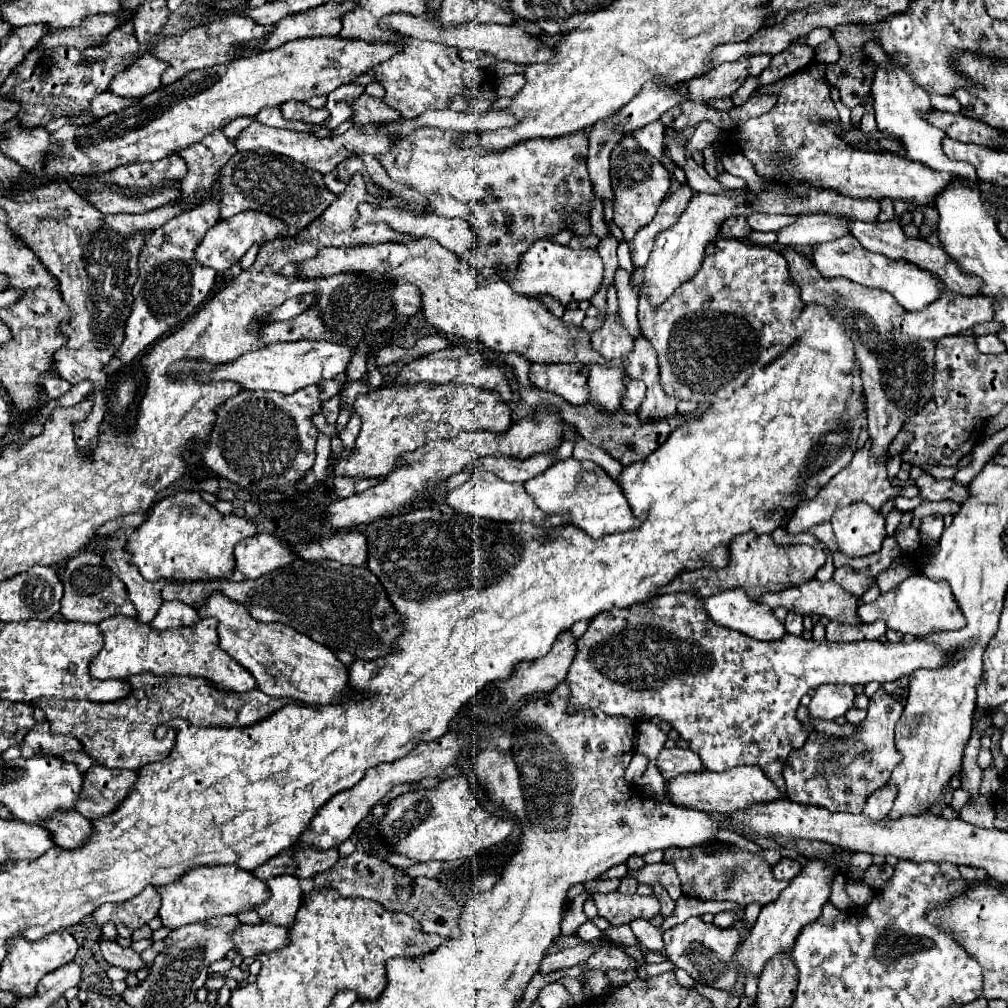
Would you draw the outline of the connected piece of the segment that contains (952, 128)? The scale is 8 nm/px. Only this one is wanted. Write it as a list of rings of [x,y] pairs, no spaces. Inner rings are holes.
[[[931,111],[929,123],[943,129],[951,139],[963,141],[963,143],[977,143],[985,147],[997,145],[1003,131],[997,131],[993,127],[987,127],[987,123],[969,119],[961,113],[943,113],[943,111]]]

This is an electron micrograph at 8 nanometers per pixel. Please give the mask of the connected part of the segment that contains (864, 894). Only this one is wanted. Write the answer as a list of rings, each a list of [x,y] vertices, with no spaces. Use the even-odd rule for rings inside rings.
[[[855,879],[847,881],[845,891],[847,891],[847,895],[851,897],[851,901],[853,901],[857,907],[865,907],[865,905],[873,899],[873,895],[875,895],[875,891],[873,891],[867,883],[855,881]]]

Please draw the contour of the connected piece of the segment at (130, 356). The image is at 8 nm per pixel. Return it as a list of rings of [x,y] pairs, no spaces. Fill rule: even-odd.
[[[211,187],[211,195],[203,203],[199,203],[191,211],[181,213],[177,219],[171,219],[167,225],[155,229],[141,249],[139,279],[133,287],[133,311],[129,315],[129,321],[125,323],[125,341],[105,367],[105,373],[121,371],[121,379],[117,381],[117,393],[111,397],[111,409],[115,415],[123,415],[127,411],[137,389],[133,377],[123,375],[125,367],[129,367],[137,359],[137,355],[141,355],[155,339],[197,313],[215,283],[217,273],[207,267],[197,267],[197,263],[193,261],[193,253],[203,241],[205,233],[219,221],[221,205],[217,203],[217,199],[221,199],[221,189]]]

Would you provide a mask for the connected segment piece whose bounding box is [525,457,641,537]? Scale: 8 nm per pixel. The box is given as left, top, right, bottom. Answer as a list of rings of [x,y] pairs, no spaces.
[[[573,457],[565,461],[557,461],[549,471],[537,475],[525,483],[527,493],[535,499],[537,507],[547,515],[563,515],[565,511],[571,515],[571,525],[583,529],[591,537],[601,537],[607,533],[629,531],[637,527],[641,521],[633,517],[631,507],[621,493],[617,481],[613,481],[599,465],[593,461],[577,461]]]

